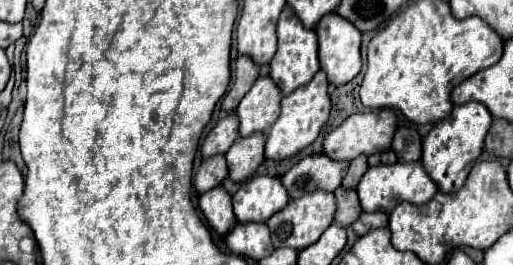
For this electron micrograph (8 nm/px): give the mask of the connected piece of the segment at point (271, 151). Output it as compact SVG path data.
M318 71L314 79L308 85L298 87L290 95L282 99L282 113L276 119L276 123L268 131L268 143L266 143L266 157L268 159L288 159L296 153L300 153L304 147L316 141L320 135L320 129L328 121L330 113L330 95L328 95L328 79L324 71Z

